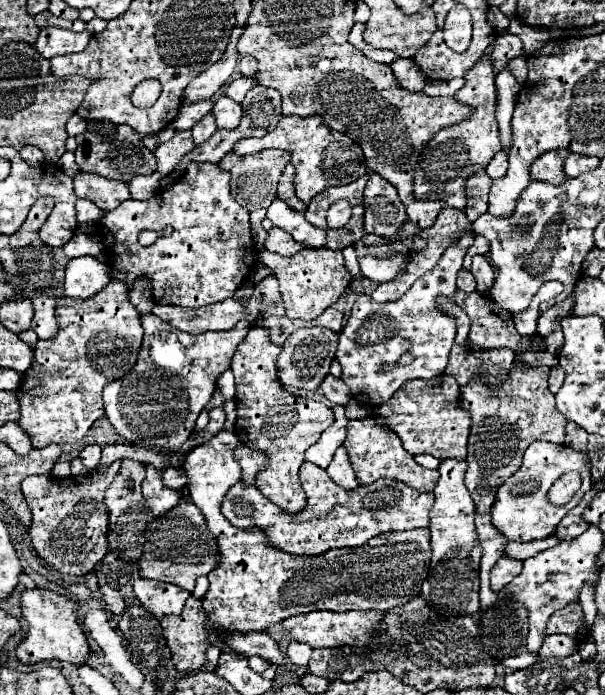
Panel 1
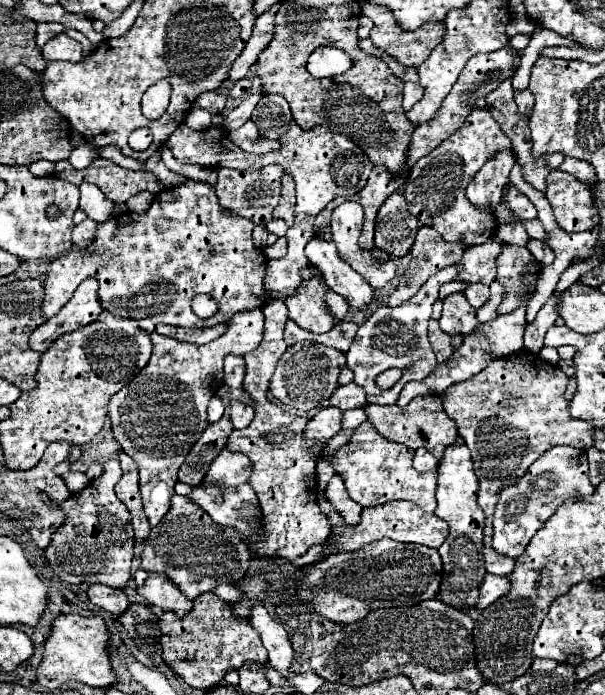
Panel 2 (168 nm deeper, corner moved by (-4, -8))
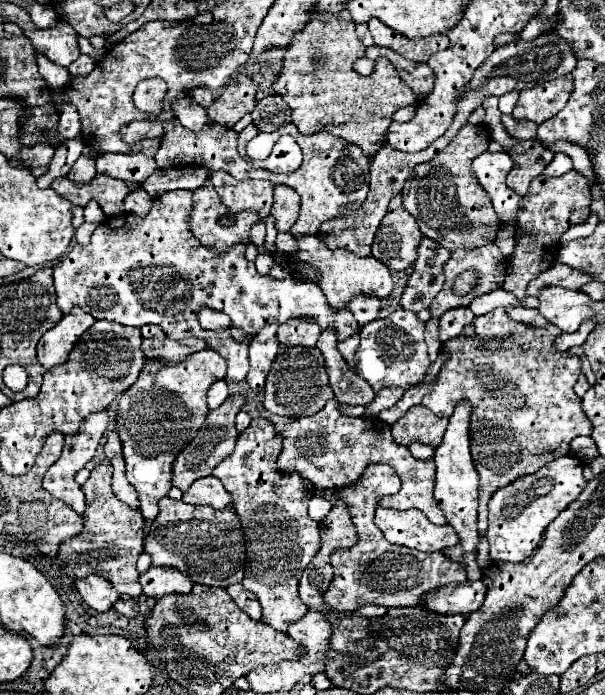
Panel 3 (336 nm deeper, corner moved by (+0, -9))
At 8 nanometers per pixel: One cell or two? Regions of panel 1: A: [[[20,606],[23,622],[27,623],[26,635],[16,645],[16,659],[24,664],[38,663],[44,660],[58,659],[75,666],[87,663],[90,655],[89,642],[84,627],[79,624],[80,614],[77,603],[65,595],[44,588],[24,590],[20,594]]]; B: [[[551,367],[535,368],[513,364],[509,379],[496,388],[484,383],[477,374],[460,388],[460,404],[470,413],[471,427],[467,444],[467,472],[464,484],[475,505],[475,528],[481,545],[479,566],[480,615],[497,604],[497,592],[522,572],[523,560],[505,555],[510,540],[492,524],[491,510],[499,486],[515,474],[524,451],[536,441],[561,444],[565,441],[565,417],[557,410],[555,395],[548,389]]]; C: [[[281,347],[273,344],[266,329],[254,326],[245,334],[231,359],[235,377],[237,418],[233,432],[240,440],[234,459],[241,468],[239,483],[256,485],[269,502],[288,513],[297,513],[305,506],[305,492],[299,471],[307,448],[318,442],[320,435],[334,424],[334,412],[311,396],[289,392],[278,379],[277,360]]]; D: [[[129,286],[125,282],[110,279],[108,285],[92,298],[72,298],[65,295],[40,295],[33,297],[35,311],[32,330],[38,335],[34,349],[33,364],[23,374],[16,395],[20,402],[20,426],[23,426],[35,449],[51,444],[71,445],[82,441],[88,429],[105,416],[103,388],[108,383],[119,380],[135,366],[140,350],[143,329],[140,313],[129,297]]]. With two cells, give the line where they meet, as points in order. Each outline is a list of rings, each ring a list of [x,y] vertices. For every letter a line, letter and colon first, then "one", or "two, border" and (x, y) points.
A: one
B: two, border (504, 555), (493, 564), (489, 572), (489, 583), (496, 593)
C: two, border (241, 443), (253, 449), (264, 450), (269, 456), (267, 465), (255, 476), (255, 484)
D: two, border (56, 296), (54, 318), (58, 327), (57, 331), (50, 339), (39, 340)

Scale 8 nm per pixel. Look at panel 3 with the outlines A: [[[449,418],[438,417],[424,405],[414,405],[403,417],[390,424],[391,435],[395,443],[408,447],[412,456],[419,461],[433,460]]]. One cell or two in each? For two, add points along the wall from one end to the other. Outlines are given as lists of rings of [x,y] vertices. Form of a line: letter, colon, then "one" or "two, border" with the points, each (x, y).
A: two, border (407, 446), (412, 442), (418, 441), (429, 444), (434, 449)

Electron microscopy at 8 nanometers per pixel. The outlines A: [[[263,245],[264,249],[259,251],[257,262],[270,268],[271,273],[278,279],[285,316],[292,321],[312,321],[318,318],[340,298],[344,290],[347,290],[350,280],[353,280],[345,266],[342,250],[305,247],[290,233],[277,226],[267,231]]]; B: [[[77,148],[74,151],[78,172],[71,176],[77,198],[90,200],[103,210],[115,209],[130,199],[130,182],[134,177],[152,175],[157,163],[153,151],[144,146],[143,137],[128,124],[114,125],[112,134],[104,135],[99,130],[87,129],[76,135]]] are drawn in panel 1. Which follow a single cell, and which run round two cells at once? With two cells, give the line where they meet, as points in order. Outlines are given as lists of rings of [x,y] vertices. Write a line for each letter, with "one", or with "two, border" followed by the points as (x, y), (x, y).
A: two, border (305, 247), (287, 256), (264, 249)
B: two, border (78, 169), (104, 177), (129, 183)

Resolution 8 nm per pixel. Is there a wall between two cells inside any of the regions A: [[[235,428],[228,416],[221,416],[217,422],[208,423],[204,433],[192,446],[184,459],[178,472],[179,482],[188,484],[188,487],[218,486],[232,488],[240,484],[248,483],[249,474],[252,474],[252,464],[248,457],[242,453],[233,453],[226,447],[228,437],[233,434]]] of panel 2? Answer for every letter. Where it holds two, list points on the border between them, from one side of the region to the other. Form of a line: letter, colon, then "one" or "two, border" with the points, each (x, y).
A: two, border (225, 446), (211, 462), (200, 482), (201, 484)

